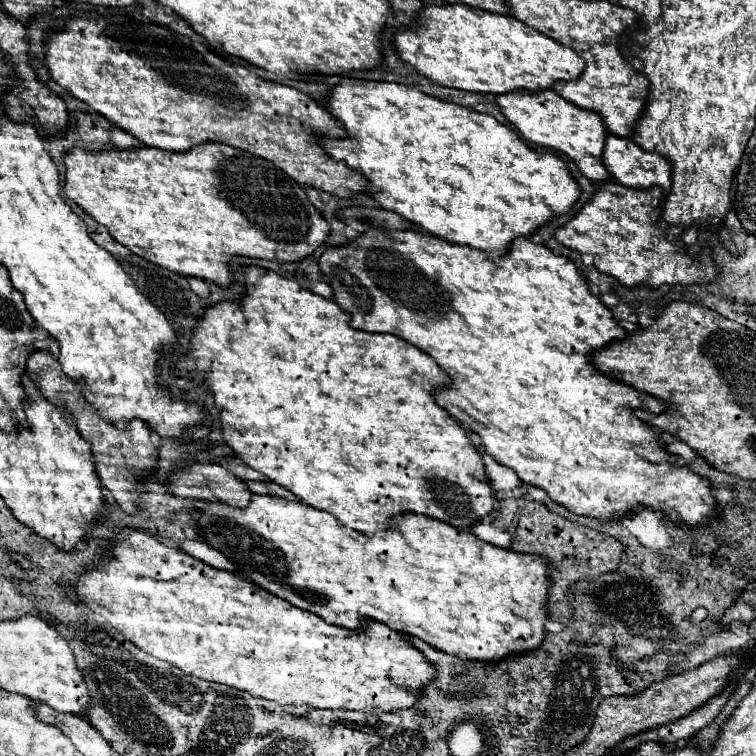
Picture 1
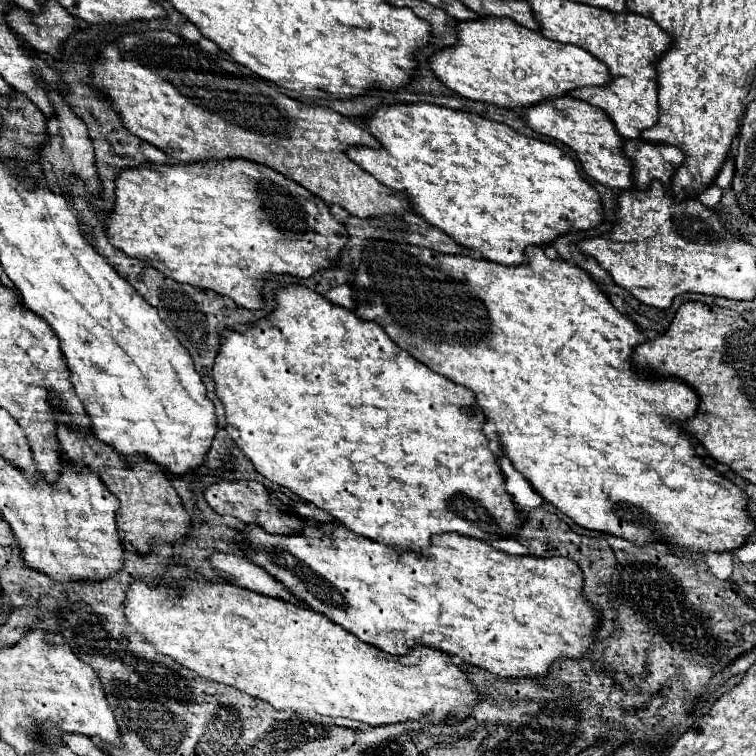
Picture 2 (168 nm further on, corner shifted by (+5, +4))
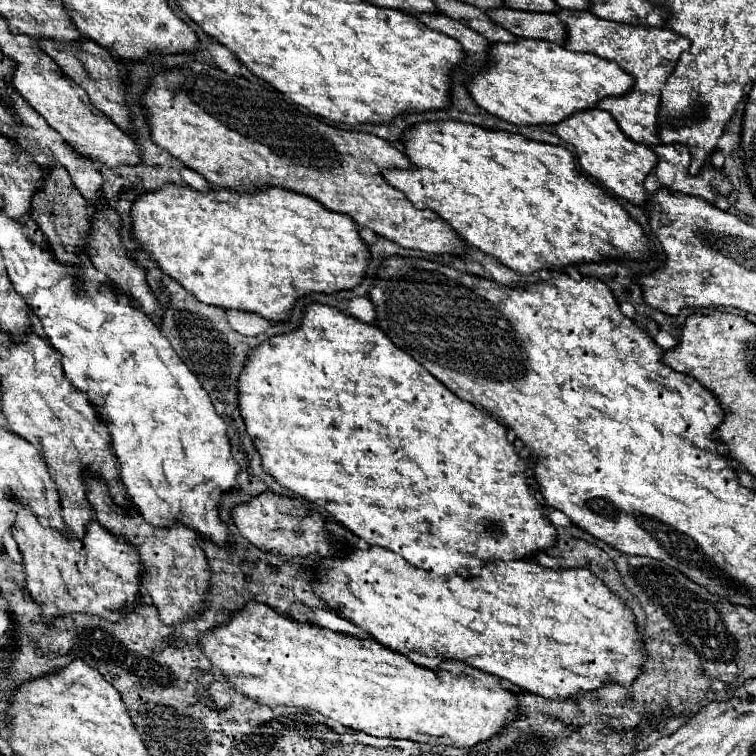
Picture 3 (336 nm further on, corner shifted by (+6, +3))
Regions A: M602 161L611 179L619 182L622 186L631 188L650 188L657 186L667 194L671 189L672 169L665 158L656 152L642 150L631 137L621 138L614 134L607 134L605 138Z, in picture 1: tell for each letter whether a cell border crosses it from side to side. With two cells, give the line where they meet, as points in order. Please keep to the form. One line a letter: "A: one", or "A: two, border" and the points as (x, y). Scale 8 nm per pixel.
A: one

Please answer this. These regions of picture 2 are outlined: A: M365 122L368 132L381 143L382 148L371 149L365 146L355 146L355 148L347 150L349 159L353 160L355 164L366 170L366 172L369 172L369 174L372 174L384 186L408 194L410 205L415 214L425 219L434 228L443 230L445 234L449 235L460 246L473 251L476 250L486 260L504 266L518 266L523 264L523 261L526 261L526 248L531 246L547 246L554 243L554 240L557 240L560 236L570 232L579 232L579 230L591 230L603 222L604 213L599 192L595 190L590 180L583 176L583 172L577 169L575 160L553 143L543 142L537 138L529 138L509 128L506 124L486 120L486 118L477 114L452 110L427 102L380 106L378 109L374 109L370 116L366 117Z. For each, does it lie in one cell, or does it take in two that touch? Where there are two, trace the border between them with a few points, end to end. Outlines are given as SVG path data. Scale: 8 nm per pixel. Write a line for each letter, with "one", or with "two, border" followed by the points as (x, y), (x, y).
A: one

